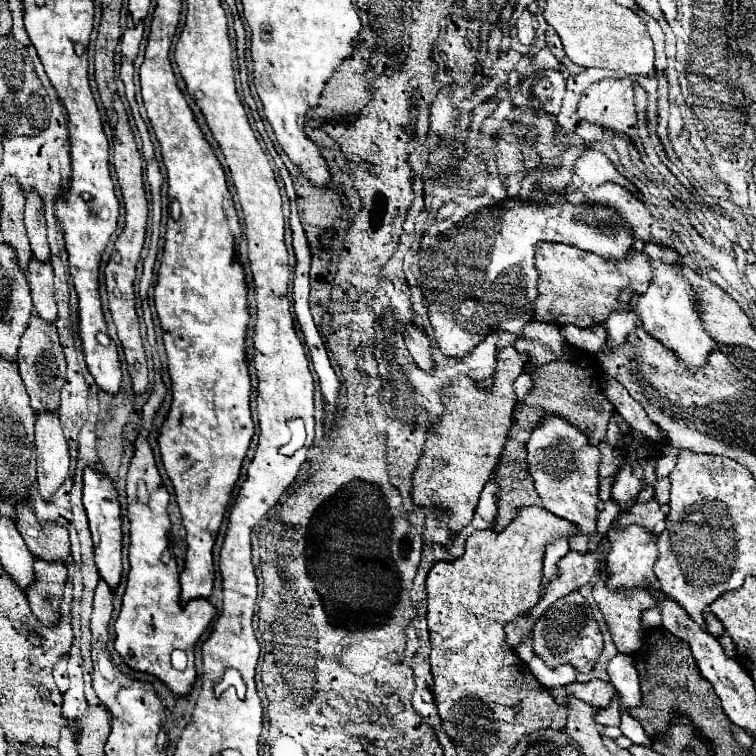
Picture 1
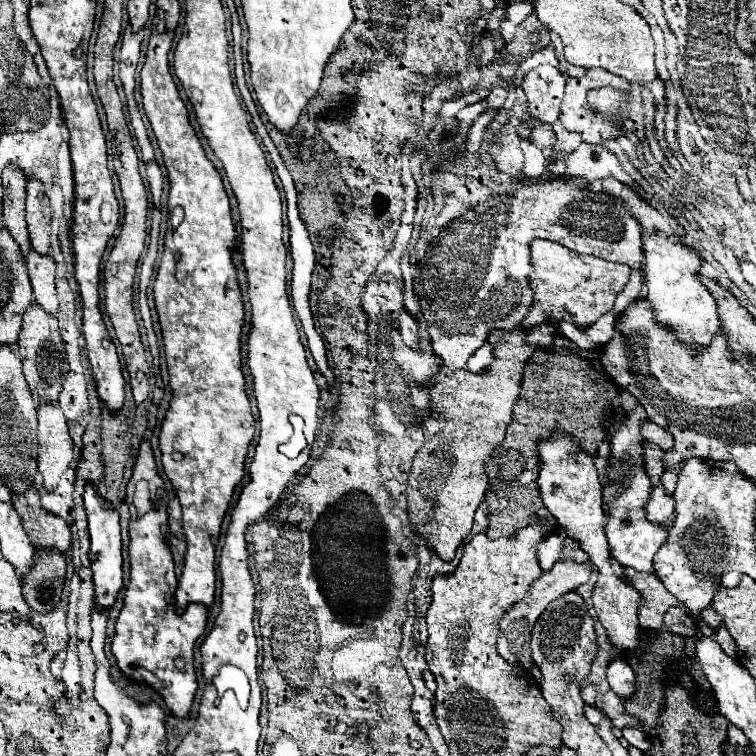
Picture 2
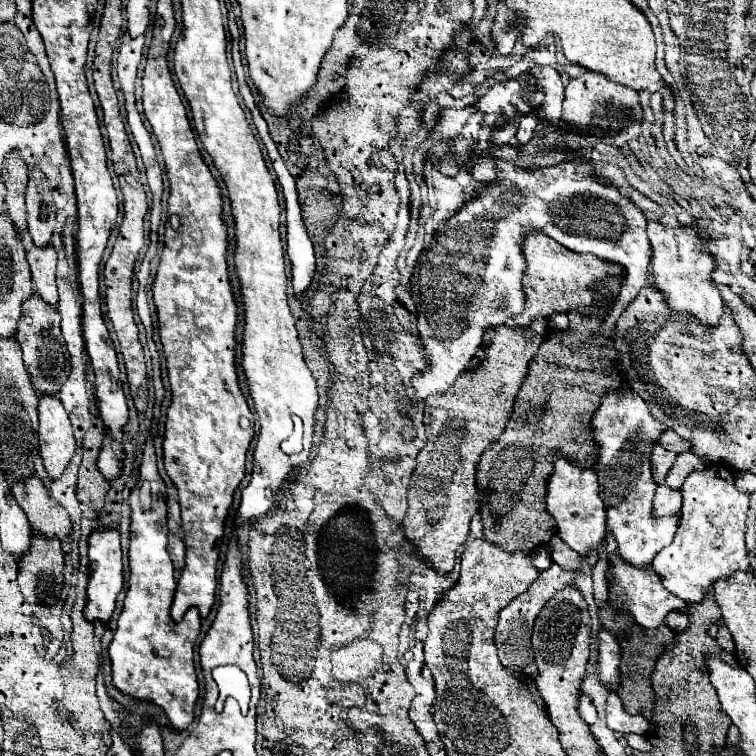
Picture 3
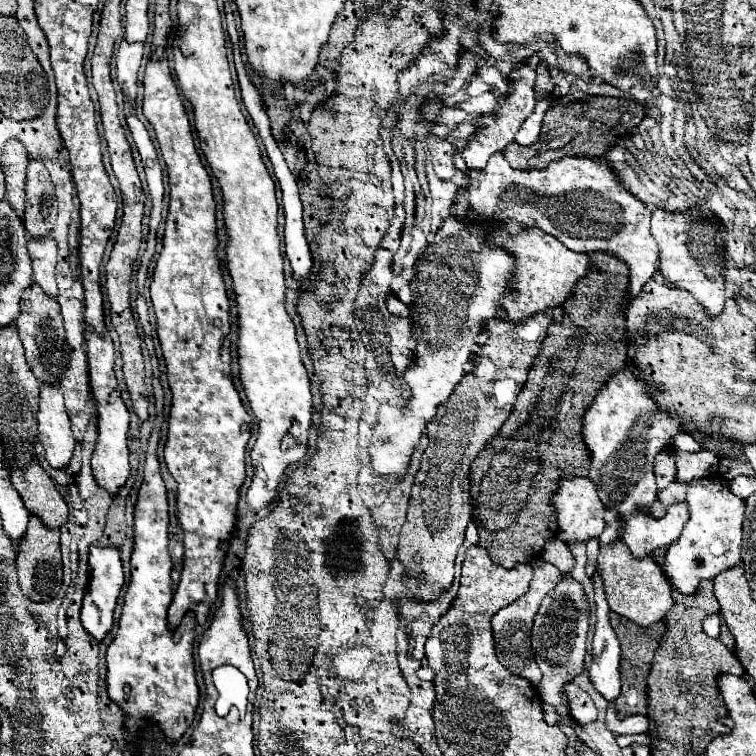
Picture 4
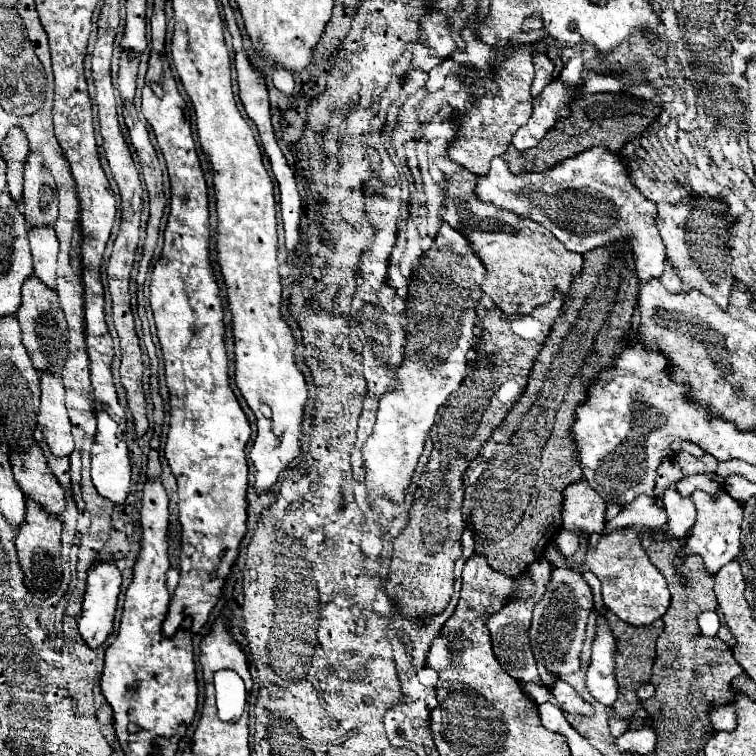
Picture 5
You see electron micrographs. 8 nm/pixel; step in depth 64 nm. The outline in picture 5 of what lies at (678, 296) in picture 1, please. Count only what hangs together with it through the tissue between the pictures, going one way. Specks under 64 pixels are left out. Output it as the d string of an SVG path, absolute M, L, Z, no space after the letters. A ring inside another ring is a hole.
M748 186L750 190L744 192L744 206L734 204L730 206L730 202L726 200L728 196L724 194L716 194L716 196L696 196L690 200L682 200L678 204L670 204L670 202L658 202L658 230L660 236L666 244L666 252L668 252L668 260L672 262L674 270L678 272L678 276L682 278L682 282L690 284L694 290L704 292L706 296L710 296L712 300L718 302L720 308L726 308L732 286L736 282L734 274L732 274L732 258L730 258L730 240L734 238L734 226L740 222L740 214L746 214L748 202L752 202L752 190L754 186Z

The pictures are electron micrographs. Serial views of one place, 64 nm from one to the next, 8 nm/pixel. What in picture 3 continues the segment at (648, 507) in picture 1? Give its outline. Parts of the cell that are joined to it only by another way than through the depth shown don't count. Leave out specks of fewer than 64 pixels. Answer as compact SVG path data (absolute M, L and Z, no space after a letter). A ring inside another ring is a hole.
M658 486L656 496L654 496L654 516L676 514L680 506L682 506L680 490L674 490L670 486Z

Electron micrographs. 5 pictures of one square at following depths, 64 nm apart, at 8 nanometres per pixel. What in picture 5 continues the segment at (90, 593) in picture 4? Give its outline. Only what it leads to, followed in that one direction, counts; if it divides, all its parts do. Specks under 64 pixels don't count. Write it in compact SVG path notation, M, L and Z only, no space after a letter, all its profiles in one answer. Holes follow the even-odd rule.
M112 560L100 562L88 572L82 616L78 620L78 632L88 648L96 650L112 634L120 584L122 576Z

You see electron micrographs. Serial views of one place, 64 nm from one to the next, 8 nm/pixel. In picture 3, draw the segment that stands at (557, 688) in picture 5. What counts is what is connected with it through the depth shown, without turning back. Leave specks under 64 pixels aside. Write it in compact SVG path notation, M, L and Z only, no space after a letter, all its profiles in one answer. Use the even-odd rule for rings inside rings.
M583 690L580 691L580 702L578 704L578 714L586 724L594 724L596 722L596 708L592 704L592 698L587 696Z

